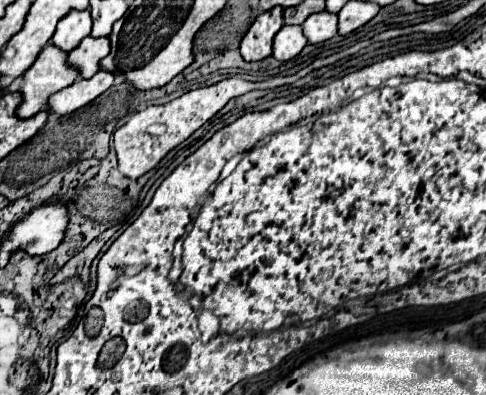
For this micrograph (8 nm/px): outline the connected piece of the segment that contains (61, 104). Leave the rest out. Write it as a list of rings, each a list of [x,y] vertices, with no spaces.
[[[105,69],[97,71],[91,79],[79,77],[69,87],[65,87],[59,93],[51,95],[47,109],[51,113],[57,113],[57,115],[73,113],[73,111],[85,107],[87,103],[91,103],[103,91],[107,91],[113,85],[113,81],[115,81],[115,75],[111,71],[105,71]]]

